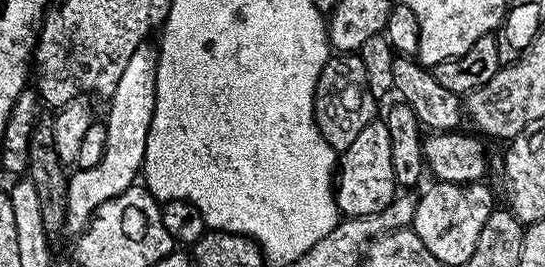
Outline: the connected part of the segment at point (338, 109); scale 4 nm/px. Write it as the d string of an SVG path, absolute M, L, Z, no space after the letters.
M332 54L328 56L315 87L315 124L320 134L336 153L342 154L376 119L377 98L369 90L369 78L365 78L365 62L357 54Z

